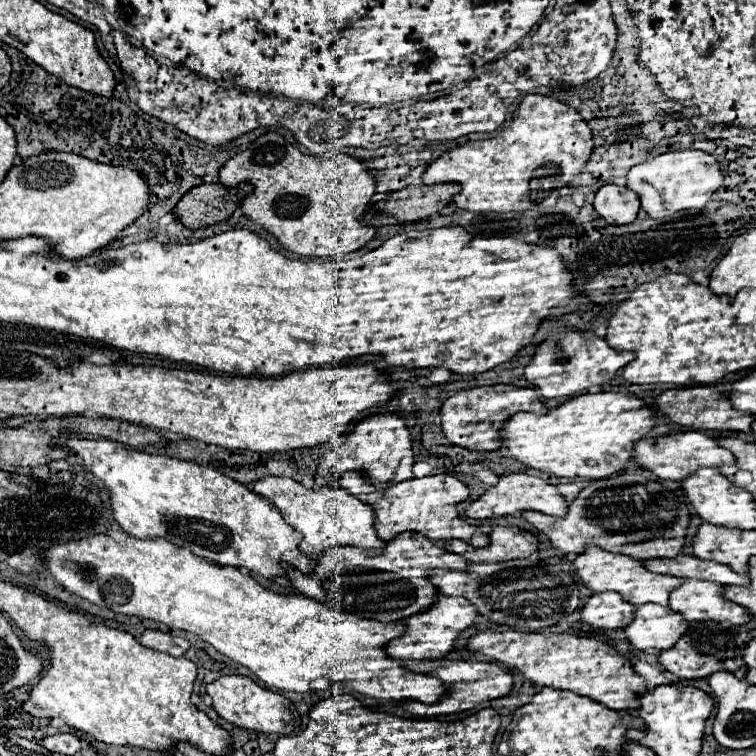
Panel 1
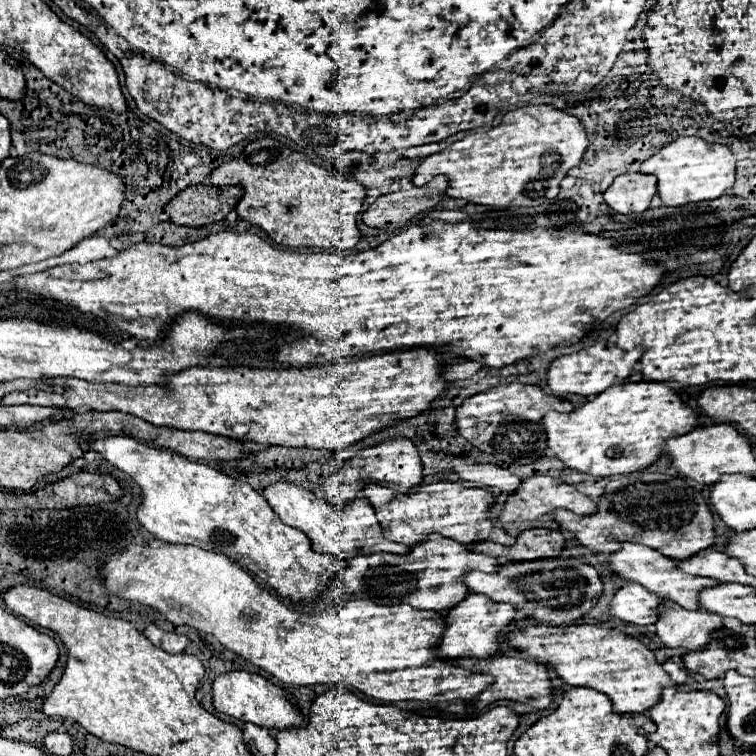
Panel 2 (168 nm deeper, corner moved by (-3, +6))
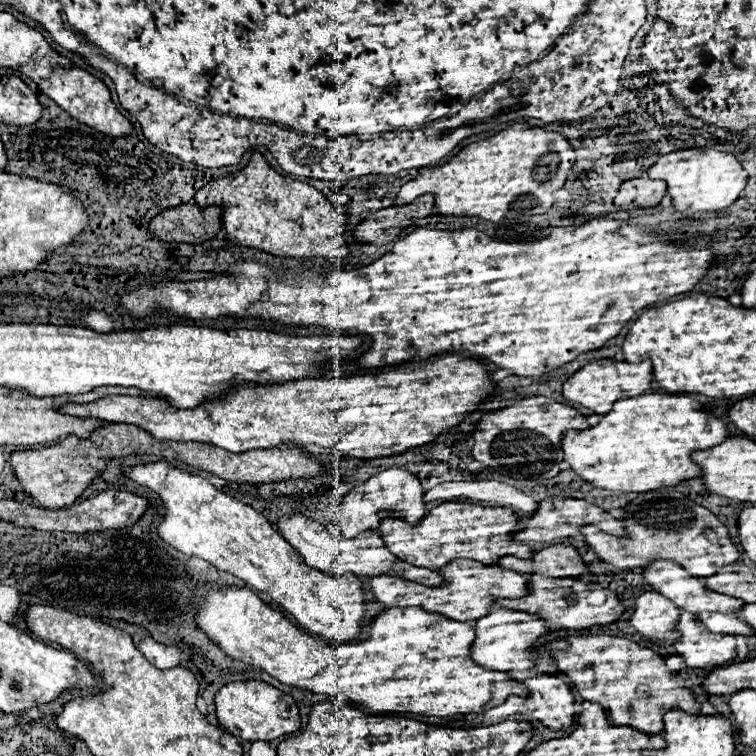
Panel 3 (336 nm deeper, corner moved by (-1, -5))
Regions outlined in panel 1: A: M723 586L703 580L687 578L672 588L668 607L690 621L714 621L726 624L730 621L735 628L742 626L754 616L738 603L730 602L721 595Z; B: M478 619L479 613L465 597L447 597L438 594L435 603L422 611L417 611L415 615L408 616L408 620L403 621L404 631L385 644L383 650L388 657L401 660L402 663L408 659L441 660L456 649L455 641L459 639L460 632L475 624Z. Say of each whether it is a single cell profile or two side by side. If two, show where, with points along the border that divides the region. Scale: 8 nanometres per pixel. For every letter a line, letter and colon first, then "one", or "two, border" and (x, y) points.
A: one
B: one

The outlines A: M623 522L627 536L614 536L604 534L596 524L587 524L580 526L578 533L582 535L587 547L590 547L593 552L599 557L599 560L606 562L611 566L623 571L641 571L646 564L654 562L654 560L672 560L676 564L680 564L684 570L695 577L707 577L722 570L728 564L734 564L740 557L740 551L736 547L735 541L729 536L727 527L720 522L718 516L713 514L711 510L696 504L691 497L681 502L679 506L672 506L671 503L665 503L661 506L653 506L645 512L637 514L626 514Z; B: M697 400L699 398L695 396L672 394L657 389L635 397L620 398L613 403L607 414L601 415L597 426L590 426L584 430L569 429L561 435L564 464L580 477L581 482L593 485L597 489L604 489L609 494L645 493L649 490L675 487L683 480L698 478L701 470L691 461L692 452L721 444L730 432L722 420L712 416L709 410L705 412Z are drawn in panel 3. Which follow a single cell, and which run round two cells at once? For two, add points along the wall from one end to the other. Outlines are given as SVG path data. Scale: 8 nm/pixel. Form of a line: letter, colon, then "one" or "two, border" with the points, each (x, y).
A: one
B: one

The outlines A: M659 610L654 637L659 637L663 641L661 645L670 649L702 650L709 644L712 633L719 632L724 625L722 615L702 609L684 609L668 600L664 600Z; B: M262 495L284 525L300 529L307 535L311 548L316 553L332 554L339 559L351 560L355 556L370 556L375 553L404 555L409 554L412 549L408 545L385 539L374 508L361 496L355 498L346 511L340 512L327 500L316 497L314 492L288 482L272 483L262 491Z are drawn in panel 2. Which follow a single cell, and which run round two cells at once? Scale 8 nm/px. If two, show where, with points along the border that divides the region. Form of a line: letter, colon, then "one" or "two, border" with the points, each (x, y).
A: one
B: one

